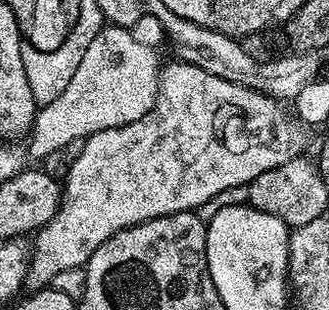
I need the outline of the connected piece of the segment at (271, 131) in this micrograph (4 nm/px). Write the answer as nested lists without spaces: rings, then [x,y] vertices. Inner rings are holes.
[[[190,60],[178,61],[173,63],[168,70],[166,67],[165,77],[159,83],[159,94],[155,98],[155,106],[148,114],[141,116],[141,120],[133,120],[124,126],[109,128],[89,136],[86,138],[81,156],[69,162],[67,166],[69,167],[67,170],[67,182],[65,178],[61,186],[61,197],[57,212],[40,230],[35,231],[33,235],[35,246],[33,242],[25,279],[25,286],[28,291],[34,292],[50,287],[53,276],[57,272],[63,272],[65,268],[83,266],[91,259],[93,252],[101,244],[105,244],[105,240],[109,240],[117,232],[142,222],[148,222],[154,218],[160,218],[161,216],[169,216],[177,212],[185,212],[186,210],[198,211],[199,207],[205,205],[209,200],[213,200],[213,196],[217,196],[217,192],[225,192],[225,188],[248,187],[253,180],[257,180],[257,176],[261,176],[261,172],[269,172],[269,168],[281,168],[281,164],[289,164],[289,160],[300,157],[306,151],[303,149],[307,146],[308,127],[300,122],[296,115],[282,101],[255,91],[251,87],[243,87],[239,82],[221,80],[221,76],[213,76],[213,72],[205,72],[205,68],[197,68]]]

